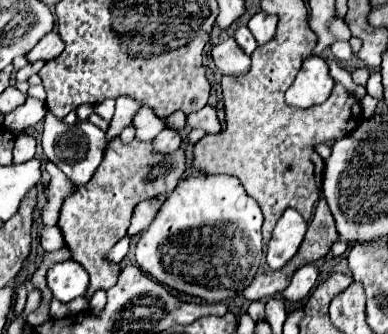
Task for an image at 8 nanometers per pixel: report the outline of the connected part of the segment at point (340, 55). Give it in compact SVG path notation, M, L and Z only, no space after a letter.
M337 41L337 43L333 43L333 45L331 45L331 51L333 51L333 55L335 55L337 59L343 59L343 61L353 59L353 53L351 53L351 47L349 47L347 41Z

